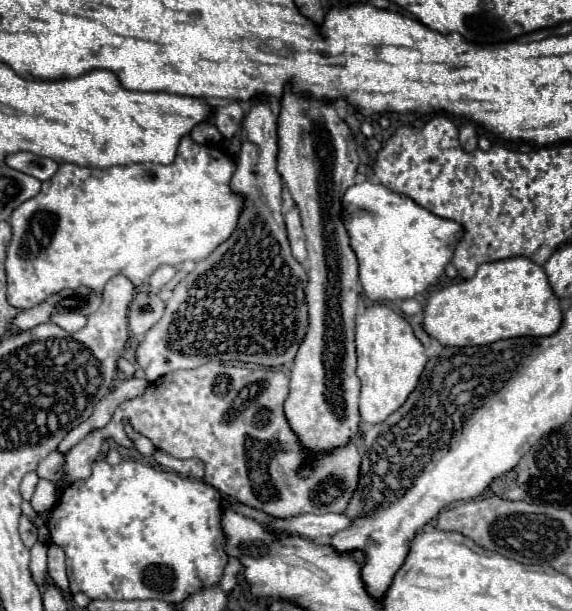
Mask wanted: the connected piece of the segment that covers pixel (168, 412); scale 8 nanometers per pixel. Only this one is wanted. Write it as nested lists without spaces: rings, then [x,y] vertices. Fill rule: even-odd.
[[[209,361],[191,371],[173,371],[163,375],[157,383],[149,385],[145,395],[121,403],[109,425],[89,433],[81,443],[77,443],[65,455],[65,485],[89,477],[91,465],[101,453],[101,441],[111,437],[121,447],[133,447],[131,439],[125,435],[123,421],[127,419],[135,431],[149,437],[157,449],[177,457],[177,459],[201,459],[205,463],[205,483],[215,487],[221,495],[231,501],[259,509],[271,517],[287,519],[303,513],[343,513],[357,489],[357,477],[361,469],[361,449],[355,443],[347,443],[329,453],[309,453],[289,423],[285,421],[283,403],[289,393],[289,377],[279,369],[247,369],[229,367],[217,361]],[[309,467],[311,475],[299,475],[299,469]]]

